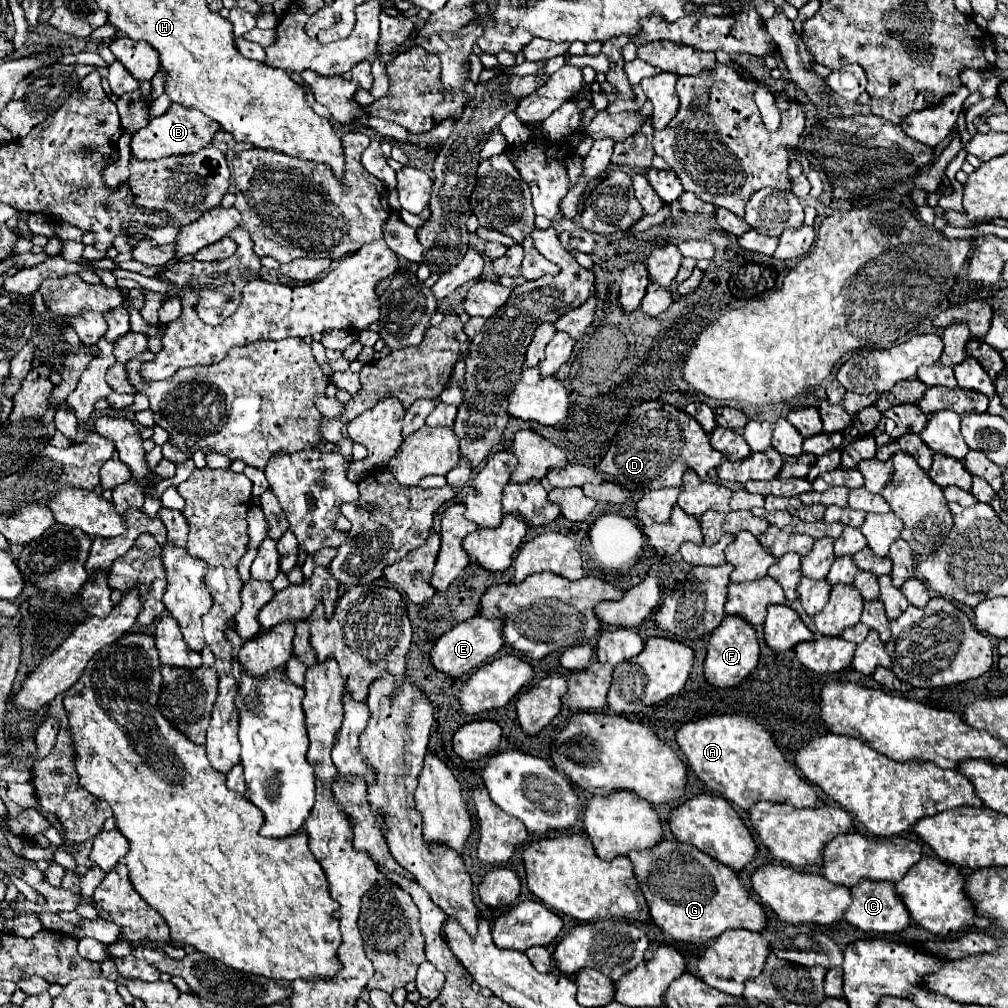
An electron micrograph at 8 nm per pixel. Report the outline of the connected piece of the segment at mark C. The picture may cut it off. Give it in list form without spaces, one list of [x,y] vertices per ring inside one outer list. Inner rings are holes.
[[[861,880],[855,888],[851,888],[853,904],[845,914],[845,920],[865,932],[875,932],[875,934],[895,934],[905,930],[911,924],[909,912],[905,904],[901,902],[895,884],[891,882],[871,882],[871,880]]]

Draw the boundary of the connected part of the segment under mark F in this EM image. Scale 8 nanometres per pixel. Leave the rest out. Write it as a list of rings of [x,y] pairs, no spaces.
[[[725,616],[723,624],[711,634],[711,640],[707,644],[705,680],[715,688],[733,688],[757,666],[757,660],[759,660],[759,642],[755,628],[747,628],[743,620]]]

